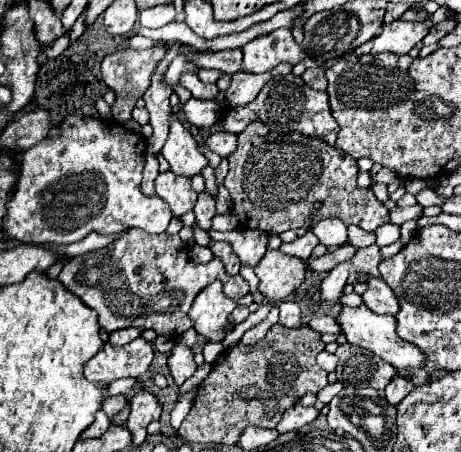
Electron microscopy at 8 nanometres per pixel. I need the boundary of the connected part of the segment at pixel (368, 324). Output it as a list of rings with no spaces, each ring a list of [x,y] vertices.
[[[364,304],[358,308],[350,308],[350,306],[342,306],[340,314],[336,316],[340,332],[346,336],[346,340],[354,346],[366,348],[370,352],[374,352],[376,356],[384,358],[386,362],[390,362],[394,368],[400,370],[402,376],[410,376],[410,370],[416,370],[424,364],[424,354],[412,346],[410,342],[404,342],[402,338],[398,338],[396,334],[396,318],[394,316],[380,316],[374,314],[372,310],[368,310]]]

